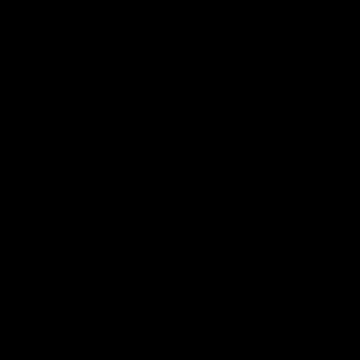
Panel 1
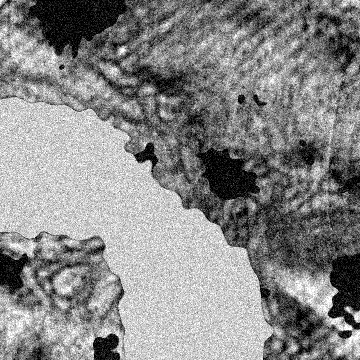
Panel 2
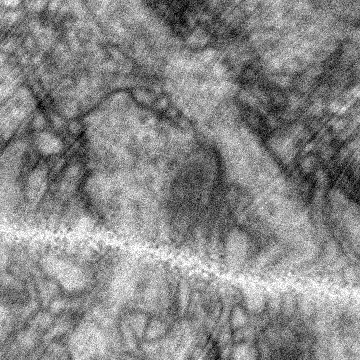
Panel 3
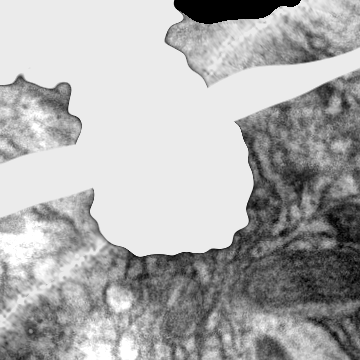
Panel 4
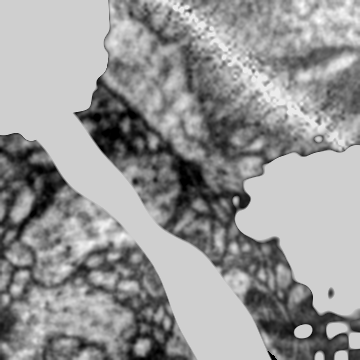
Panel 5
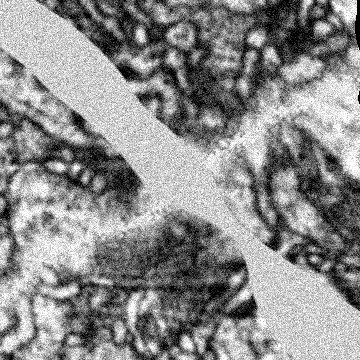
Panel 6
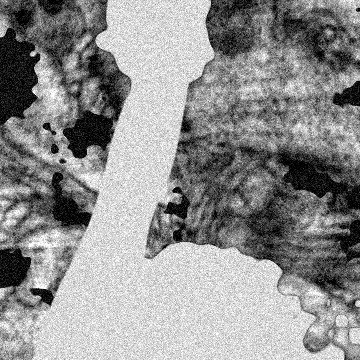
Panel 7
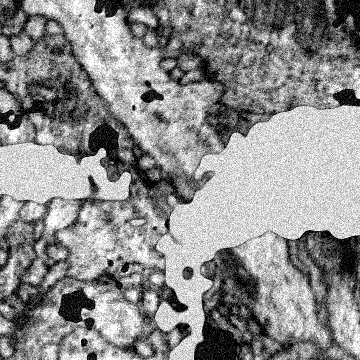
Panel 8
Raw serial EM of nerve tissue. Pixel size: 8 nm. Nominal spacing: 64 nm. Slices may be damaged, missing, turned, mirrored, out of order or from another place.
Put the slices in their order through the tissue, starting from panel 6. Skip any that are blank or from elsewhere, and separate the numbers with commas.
6, 3, 8, 5, 7, 2, 4

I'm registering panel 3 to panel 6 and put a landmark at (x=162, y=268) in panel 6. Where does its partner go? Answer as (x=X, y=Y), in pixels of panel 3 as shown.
(x=209, y=211)

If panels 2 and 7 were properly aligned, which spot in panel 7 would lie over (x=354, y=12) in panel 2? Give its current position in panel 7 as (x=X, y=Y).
(x=319, y=13)

